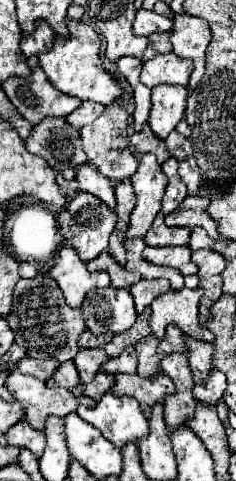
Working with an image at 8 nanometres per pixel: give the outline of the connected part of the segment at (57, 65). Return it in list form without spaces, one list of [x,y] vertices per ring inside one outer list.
[[[67,18],[67,26],[69,26],[71,36],[55,38],[51,52],[39,56],[41,68],[45,70],[51,84],[55,84],[55,88],[59,88],[63,94],[75,96],[79,100],[93,100],[105,106],[113,104],[121,96],[123,90],[119,88],[117,80],[103,68],[103,60],[99,58],[99,46],[101,46],[99,34],[93,30],[93,26],[83,24],[79,20]]]

